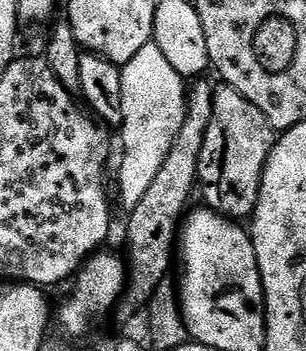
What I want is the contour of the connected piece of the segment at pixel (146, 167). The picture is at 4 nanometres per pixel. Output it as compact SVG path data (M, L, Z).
M150 43L135 55L126 65L121 66L123 75L123 123L119 126L121 145L125 154L121 157L121 178L117 181L117 197L122 210L135 208L139 199L151 187L163 159L171 151L175 139L185 122L187 108L187 81L167 63L163 51Z

